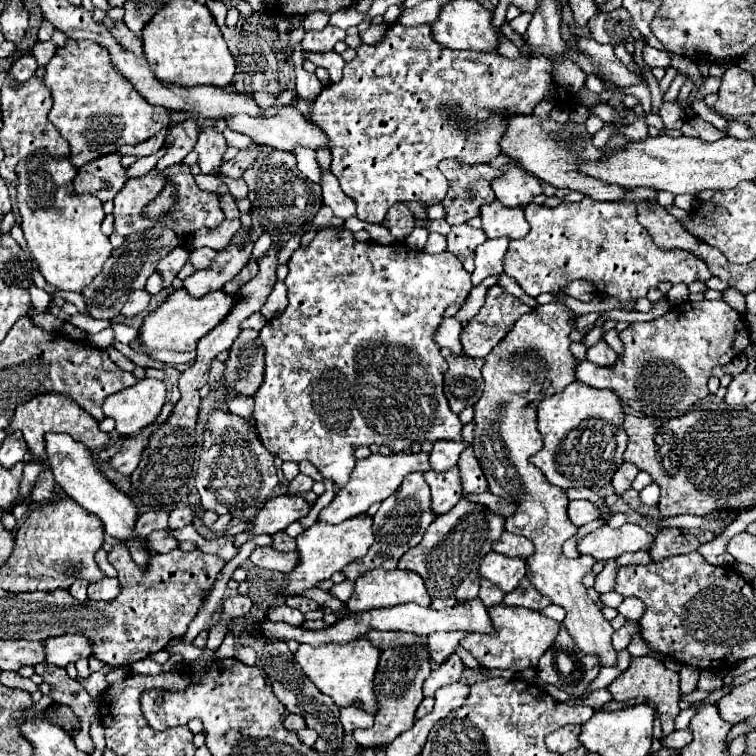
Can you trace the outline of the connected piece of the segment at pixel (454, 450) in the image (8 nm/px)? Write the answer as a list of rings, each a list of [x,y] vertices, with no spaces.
[[[474,422],[466,424],[464,430],[462,430],[462,442],[452,442],[452,440],[440,440],[440,442],[434,442],[434,448],[430,452],[430,468],[434,472],[446,472],[448,468],[454,468],[462,450],[470,446],[472,442],[472,428],[474,428]]]

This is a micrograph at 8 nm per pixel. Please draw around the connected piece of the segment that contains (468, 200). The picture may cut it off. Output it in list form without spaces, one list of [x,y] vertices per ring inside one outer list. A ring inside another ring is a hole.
[[[442,160],[438,168],[450,182],[444,198],[446,220],[450,224],[464,224],[480,214],[480,206],[496,200],[490,184],[494,178],[502,176],[500,170],[488,164],[470,166],[456,160]]]

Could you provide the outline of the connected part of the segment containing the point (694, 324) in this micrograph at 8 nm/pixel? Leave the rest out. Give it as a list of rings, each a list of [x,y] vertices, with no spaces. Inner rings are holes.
[[[702,300],[702,302],[684,302],[670,308],[664,316],[650,322],[634,322],[622,334],[624,356],[610,368],[594,366],[590,360],[576,362],[576,378],[592,388],[606,388],[618,394],[618,398],[630,408],[644,412],[654,418],[676,418],[690,410],[698,400],[708,396],[706,382],[710,378],[710,370],[720,362],[728,364],[736,356],[744,354],[750,346],[748,326],[740,312],[730,308],[724,300]]]

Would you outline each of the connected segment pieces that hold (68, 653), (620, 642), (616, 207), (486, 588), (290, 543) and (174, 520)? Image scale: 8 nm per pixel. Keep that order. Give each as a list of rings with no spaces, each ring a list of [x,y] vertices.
[[[64,634],[56,636],[52,640],[44,642],[44,652],[46,652],[46,662],[54,666],[66,666],[70,662],[76,662],[80,658],[90,656],[90,642],[86,636],[80,634]]]
[[[626,620],[626,624],[624,624],[620,630],[616,630],[616,632],[614,632],[614,636],[612,636],[612,642],[614,642],[616,652],[620,652],[620,650],[628,648],[628,644],[630,644],[630,640],[634,638],[634,634],[636,634],[636,632],[638,632],[638,624],[634,624],[634,622]]]
[[[634,188],[628,190],[628,204],[614,204],[614,202],[596,202],[592,198],[584,198],[582,202],[562,202],[560,206],[546,206],[546,204],[528,204],[524,208],[526,220],[530,224],[530,232],[522,240],[512,240],[508,246],[508,254],[504,256],[504,272],[512,276],[520,288],[532,296],[538,298],[542,292],[554,292],[554,290],[564,290],[570,282],[574,280],[586,280],[590,282],[600,294],[606,294],[608,298],[618,300],[618,310],[634,312],[634,300],[644,298],[646,292],[658,282],[668,280],[672,284],[684,282],[696,282],[702,280],[706,282],[712,274],[704,260],[694,256],[688,250],[660,250],[648,230],[636,220],[636,208],[634,202],[640,200],[654,200],[656,190],[652,188]]]
[[[480,578],[480,592],[478,592],[478,598],[482,600],[482,604],[488,609],[496,604],[502,602],[502,596],[504,592],[496,586],[496,584],[490,584],[490,580],[484,580]]]
[[[278,532],[272,538],[274,538],[274,548],[280,550],[280,552],[292,552],[296,548],[294,538],[288,538],[284,532]]]
[[[176,506],[172,512],[170,512],[170,520],[168,520],[168,528],[170,530],[180,530],[184,526],[188,526],[192,522],[192,510],[190,506]]]

